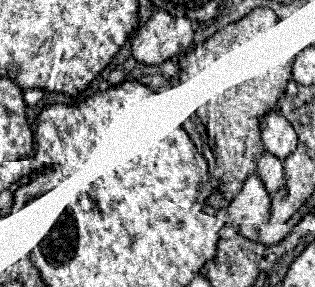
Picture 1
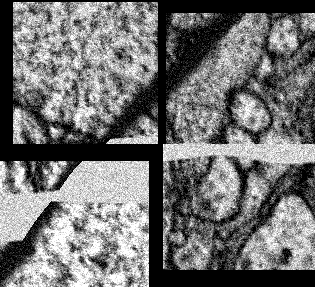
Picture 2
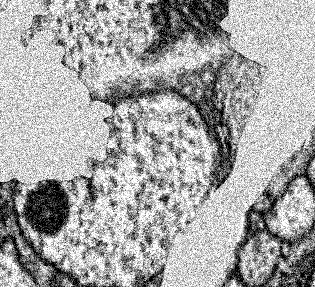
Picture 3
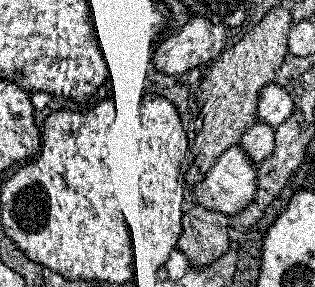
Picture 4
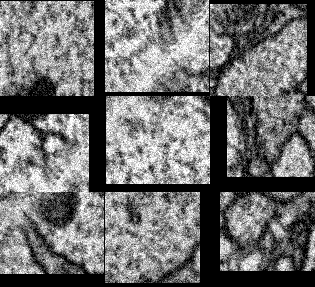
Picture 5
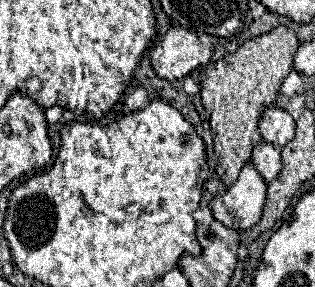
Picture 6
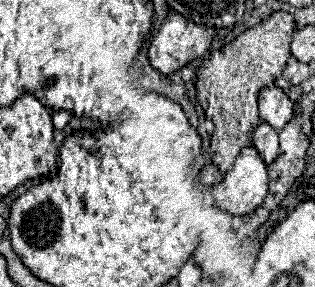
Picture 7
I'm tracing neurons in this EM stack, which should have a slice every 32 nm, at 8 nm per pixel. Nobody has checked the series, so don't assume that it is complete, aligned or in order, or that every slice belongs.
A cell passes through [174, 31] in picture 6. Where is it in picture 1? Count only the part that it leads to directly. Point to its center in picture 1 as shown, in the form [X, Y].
[162, 39]

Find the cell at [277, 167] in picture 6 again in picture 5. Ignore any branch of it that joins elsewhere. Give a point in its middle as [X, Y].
[312, 126]

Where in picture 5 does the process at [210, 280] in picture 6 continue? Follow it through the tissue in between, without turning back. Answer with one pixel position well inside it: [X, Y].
[246, 221]

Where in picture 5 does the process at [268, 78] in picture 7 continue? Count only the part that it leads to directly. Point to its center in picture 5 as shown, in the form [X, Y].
[248, 92]

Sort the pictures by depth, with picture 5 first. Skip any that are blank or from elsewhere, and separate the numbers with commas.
5, 3, 7, 4, 1, 2, 6

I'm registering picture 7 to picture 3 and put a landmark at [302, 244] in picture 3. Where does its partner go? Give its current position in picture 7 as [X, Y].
[255, 215]

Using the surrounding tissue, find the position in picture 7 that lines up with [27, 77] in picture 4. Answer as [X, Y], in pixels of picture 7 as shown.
[47, 96]

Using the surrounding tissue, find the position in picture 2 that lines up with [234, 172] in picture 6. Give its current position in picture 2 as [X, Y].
[204, 162]

